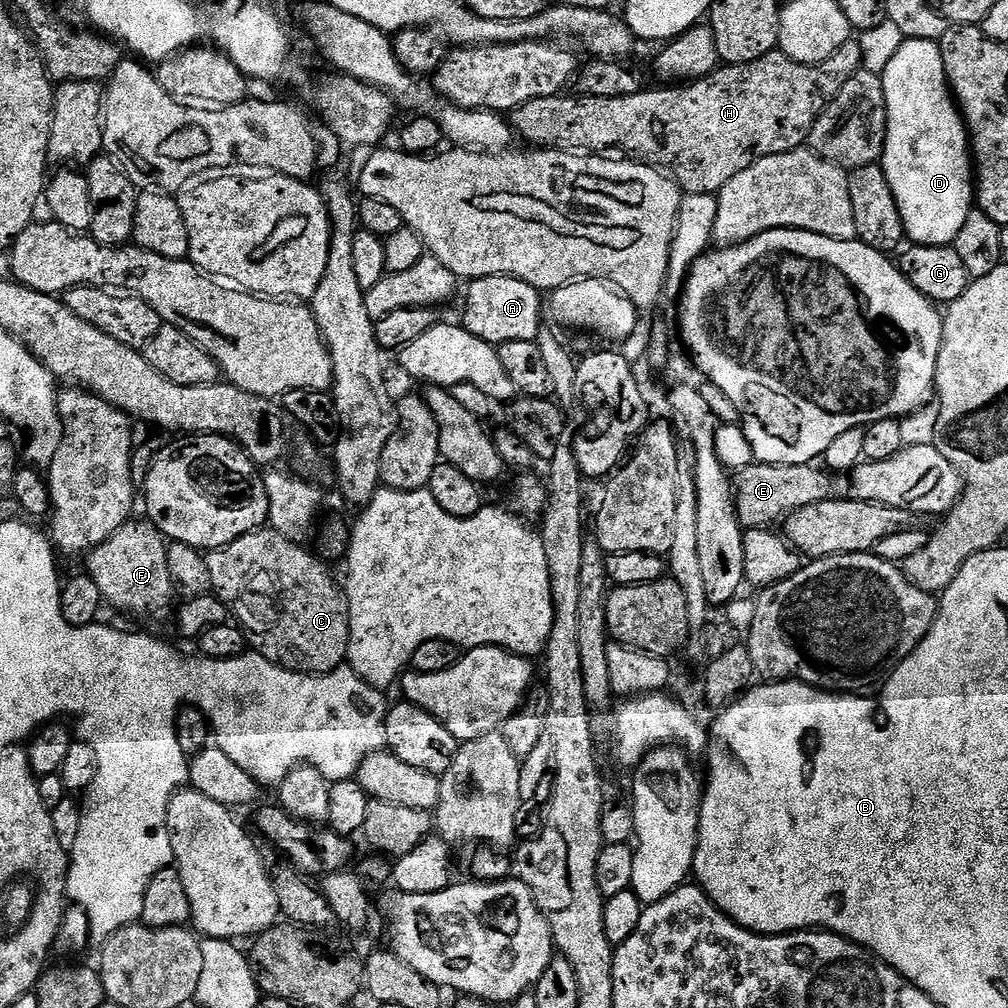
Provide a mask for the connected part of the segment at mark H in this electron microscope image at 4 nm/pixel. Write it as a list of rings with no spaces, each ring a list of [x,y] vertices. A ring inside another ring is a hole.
[[[849,38],[829,60],[823,60],[820,64],[799,64],[790,59],[785,52],[777,50],[766,54],[762,58],[758,58],[754,62],[721,66],[715,72],[711,72],[710,75],[701,78],[701,80],[694,80],[685,83],[683,86],[660,86],[664,88],[656,88],[653,92],[645,90],[638,94],[619,96],[618,98],[594,98],[593,96],[577,96],[575,94],[561,94],[559,96],[551,96],[550,98],[534,98],[534,102],[526,102],[510,113],[510,127],[519,139],[521,136],[526,143],[532,144],[528,146],[531,146],[533,149],[547,150],[549,152],[574,152],[594,156],[619,154],[621,157],[629,160],[642,164],[650,164],[653,168],[670,170],[676,183],[680,185],[687,195],[704,194],[716,196],[724,189],[726,182],[730,182],[730,178],[735,178],[737,174],[742,174],[742,170],[754,166],[754,162],[774,154],[786,154],[787,152],[797,151],[807,141],[810,130],[814,126],[814,122],[818,122],[822,110],[826,110],[826,106],[830,106],[830,102],[834,102],[834,98],[838,98],[842,86],[846,86],[846,82],[850,82],[850,78],[854,78],[854,74],[861,71],[861,68],[862,46],[859,39],[856,38]]]

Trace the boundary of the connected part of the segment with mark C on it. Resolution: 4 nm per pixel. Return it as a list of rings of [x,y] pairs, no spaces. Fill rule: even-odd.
[[[265,526],[258,532],[238,538],[230,546],[211,549],[206,559],[212,592],[230,609],[239,627],[244,629],[251,651],[288,669],[289,672],[325,676],[326,673],[341,667],[348,659],[348,598],[338,580],[336,584],[331,570],[326,566],[328,564],[319,555],[311,552],[311,556],[304,546],[303,543],[286,538]]]

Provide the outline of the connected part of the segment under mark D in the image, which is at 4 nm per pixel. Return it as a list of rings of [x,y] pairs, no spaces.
[[[905,40],[898,54],[894,54],[890,66],[886,66],[882,79],[888,111],[882,167],[893,191],[894,202],[898,202],[904,235],[913,245],[951,245],[974,210],[974,153],[970,147],[968,125],[964,123],[958,101],[948,87],[939,43],[934,40]]]

